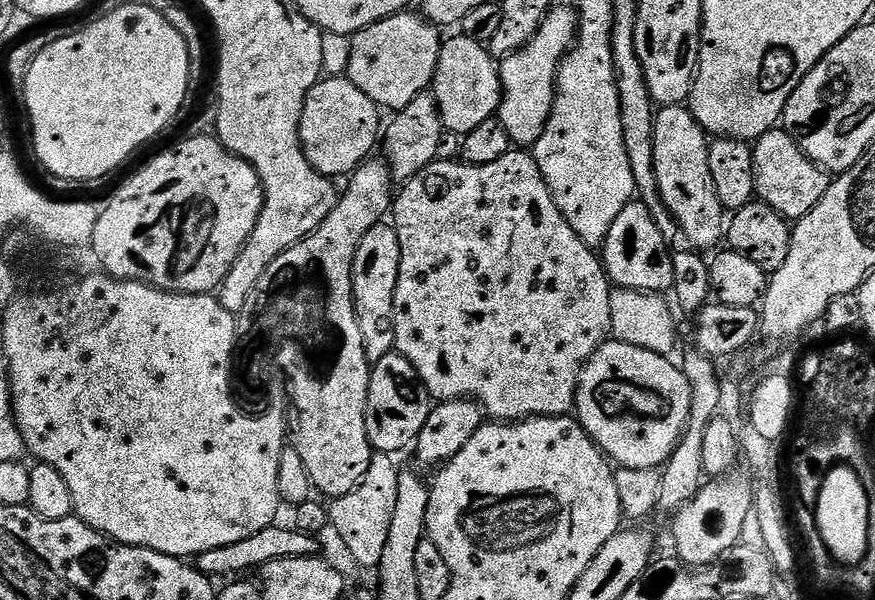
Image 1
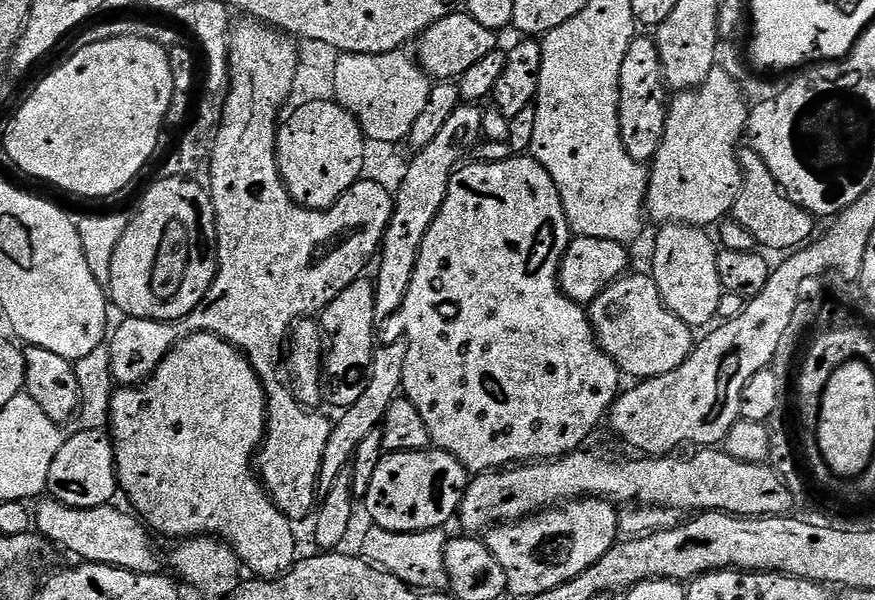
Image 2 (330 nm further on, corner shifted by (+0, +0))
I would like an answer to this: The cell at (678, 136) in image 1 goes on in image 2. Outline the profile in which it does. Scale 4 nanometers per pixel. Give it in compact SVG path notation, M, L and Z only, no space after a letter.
M665 224L659 231L652 248L650 275L664 304L693 330L699 330L703 324L711 325L717 319L725 291L722 278L718 278L717 241L713 237L711 240L705 229L687 224Z

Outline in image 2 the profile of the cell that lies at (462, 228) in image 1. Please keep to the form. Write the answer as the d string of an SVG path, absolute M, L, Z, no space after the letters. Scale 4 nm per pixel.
M516 154L511 157L513 160L496 160L493 164L468 164L457 167L450 178L450 186L446 190L446 202L442 202L442 210L438 210L438 218L434 218L434 222L430 222L430 230L426 230L426 238L422 238L422 250L418 254L418 262L414 270L414 278L410 278L410 290L406 290L406 298L404 299L404 307L402 309L402 321L404 320L404 336L408 346L406 354L406 370L404 371L404 382L402 385L403 395L418 410L418 414L422 414L422 422L426 422L426 430L430 434L432 444L441 452L448 452L454 458L458 458L458 462L462 462L462 466L468 469L469 473L479 474L481 472L491 472L493 470L503 470L509 466L519 465L521 462L547 462L555 460L559 457L566 456L570 452L574 452L585 447L584 444L588 440L588 435L599 426L607 417L612 404L616 401L617 396L622 391L622 373L620 368L600 347L600 343L596 340L596 331L592 329L592 322L589 313L586 311L585 305L579 304L572 300L560 288L560 263L568 249L568 241L570 239L570 229L568 219L566 218L566 210L562 206L562 198L558 194L558 186L554 182L554 178L550 178L550 174L539 162L533 160L531 155Z

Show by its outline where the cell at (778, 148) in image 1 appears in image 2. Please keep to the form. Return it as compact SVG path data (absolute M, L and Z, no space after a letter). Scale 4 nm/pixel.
M751 146L741 147L738 155L740 169L744 175L744 185L730 213L731 219L746 226L746 230L750 230L750 234L754 234L757 245L761 249L773 248L774 251L780 252L779 254L784 254L789 250L807 245L817 231L817 229L815 230L817 221L812 213L807 212L804 208L799 208L780 189L779 182L774 178L774 174L770 174L766 162L762 162L760 155Z

